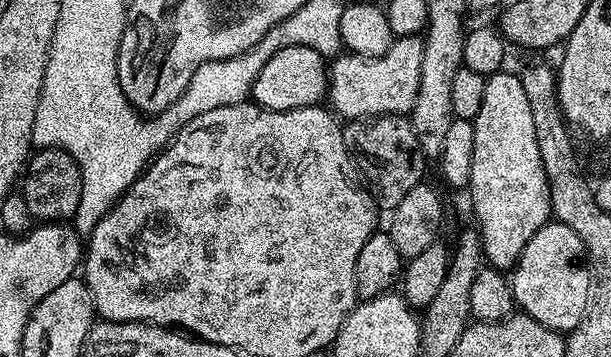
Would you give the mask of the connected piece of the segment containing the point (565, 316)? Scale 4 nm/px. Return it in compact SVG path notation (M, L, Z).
M559 222L543 224L538 234L526 242L526 250L522 250L520 261L511 269L510 279L519 311L556 332L572 332L588 313L592 273L586 263L584 240L570 226Z

